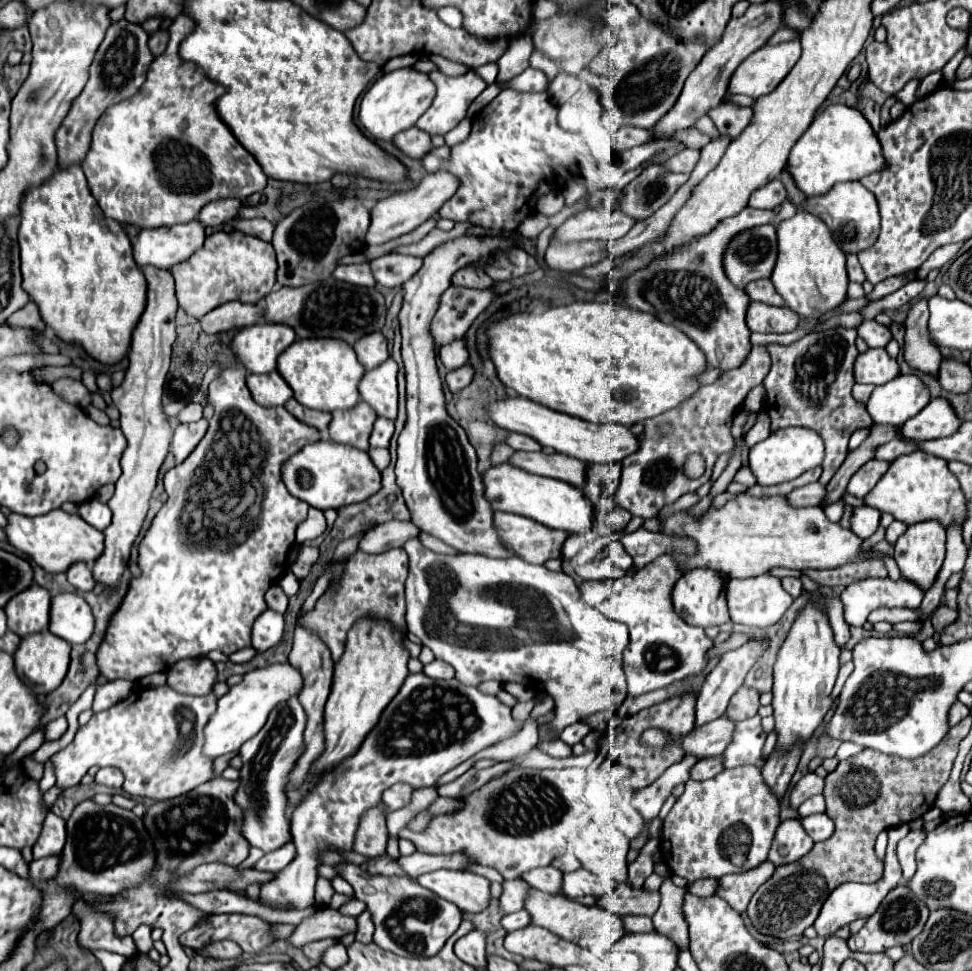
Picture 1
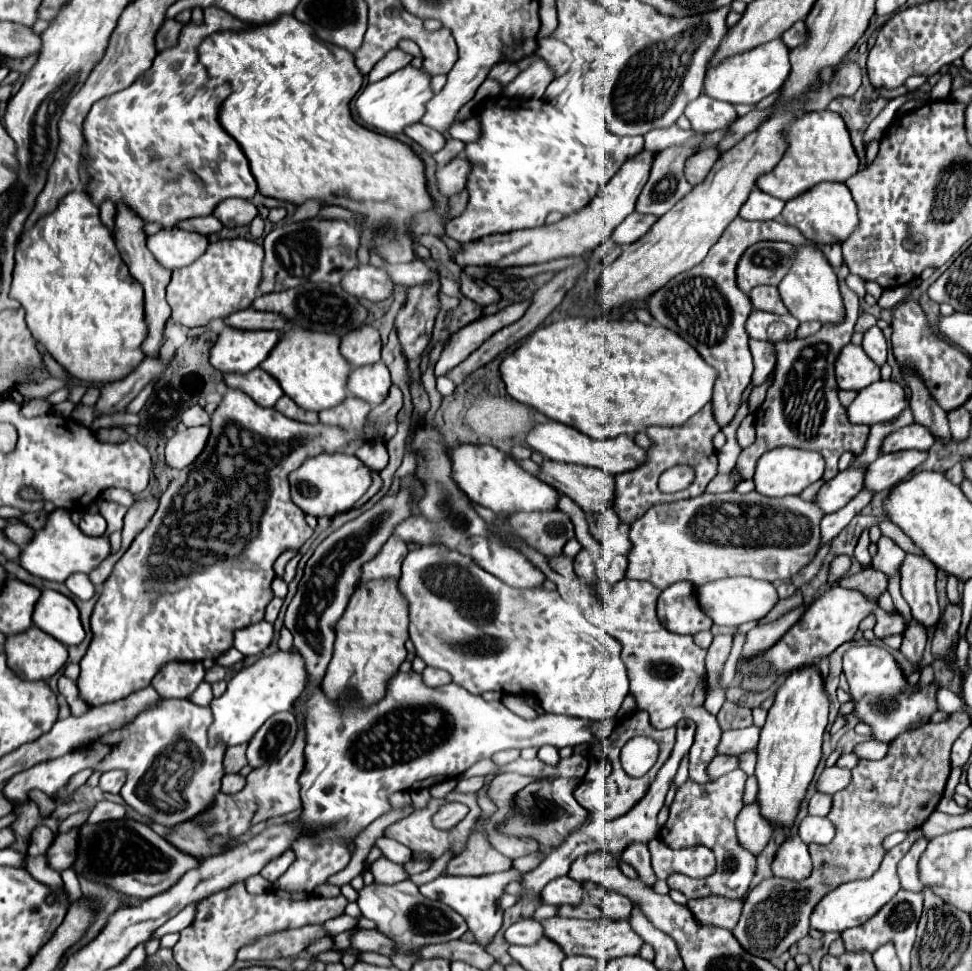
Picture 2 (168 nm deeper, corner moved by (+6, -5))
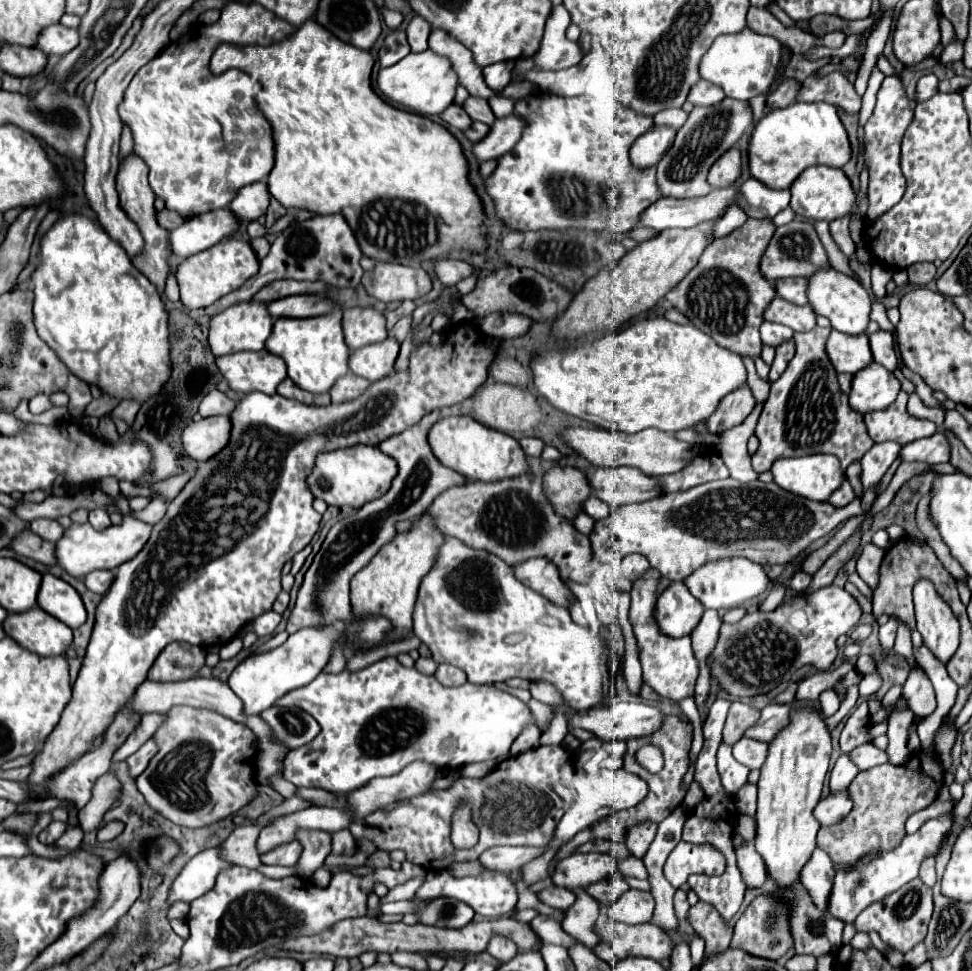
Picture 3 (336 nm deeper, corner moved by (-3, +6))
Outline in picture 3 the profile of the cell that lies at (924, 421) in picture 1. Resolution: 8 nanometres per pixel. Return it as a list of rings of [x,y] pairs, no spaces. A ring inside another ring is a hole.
[[[905,391],[899,393],[899,397],[881,411],[865,413],[863,415],[869,437],[875,443],[883,441],[895,441],[899,445],[907,445],[915,439],[931,437],[937,431],[937,425],[927,419],[917,419],[907,413],[907,401]]]

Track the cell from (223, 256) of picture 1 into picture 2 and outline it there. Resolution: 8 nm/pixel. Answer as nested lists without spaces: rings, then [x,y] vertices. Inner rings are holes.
[[[244,238],[210,242],[204,256],[190,266],[172,272],[168,284],[168,304],[172,318],[182,326],[208,326],[216,318],[226,318],[230,312],[250,308],[258,296],[258,284],[262,282],[264,248],[258,242]]]

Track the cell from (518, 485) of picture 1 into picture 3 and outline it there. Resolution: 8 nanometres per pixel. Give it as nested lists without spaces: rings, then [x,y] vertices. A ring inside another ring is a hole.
[[[443,417],[437,423],[431,425],[429,437],[427,437],[431,451],[435,457],[447,465],[449,469],[465,475],[473,481],[497,481],[507,477],[517,477],[521,473],[529,473],[525,453],[519,447],[519,443],[501,433],[493,431],[485,425],[479,425],[473,417]]]

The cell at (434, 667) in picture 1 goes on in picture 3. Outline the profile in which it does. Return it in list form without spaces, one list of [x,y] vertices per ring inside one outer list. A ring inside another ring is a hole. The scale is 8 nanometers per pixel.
[[[439,665],[435,677],[441,681],[441,685],[447,685],[447,687],[453,687],[453,685],[463,685],[467,681],[465,673],[459,669],[459,667],[453,667],[453,665]]]

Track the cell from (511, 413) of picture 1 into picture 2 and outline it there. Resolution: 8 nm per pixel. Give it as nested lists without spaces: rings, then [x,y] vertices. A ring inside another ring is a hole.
[[[546,420],[546,422],[538,422],[534,428],[530,428],[530,432],[526,432],[526,444],[544,454],[550,460],[556,462],[568,462],[568,464],[582,464],[582,466],[596,466],[604,472],[610,472],[612,476],[618,472],[626,472],[630,468],[636,468],[638,464],[644,462],[644,448],[636,446],[632,436],[616,436],[616,438],[608,438],[608,440],[594,440],[582,432],[578,432],[572,426],[554,422],[554,420]]]

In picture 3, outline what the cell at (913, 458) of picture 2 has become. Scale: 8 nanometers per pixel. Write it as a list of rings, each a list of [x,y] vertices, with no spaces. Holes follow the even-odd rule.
[[[937,431],[931,437],[917,439],[901,449],[903,461],[923,461],[923,463],[947,463],[951,457],[951,447],[943,431]]]

